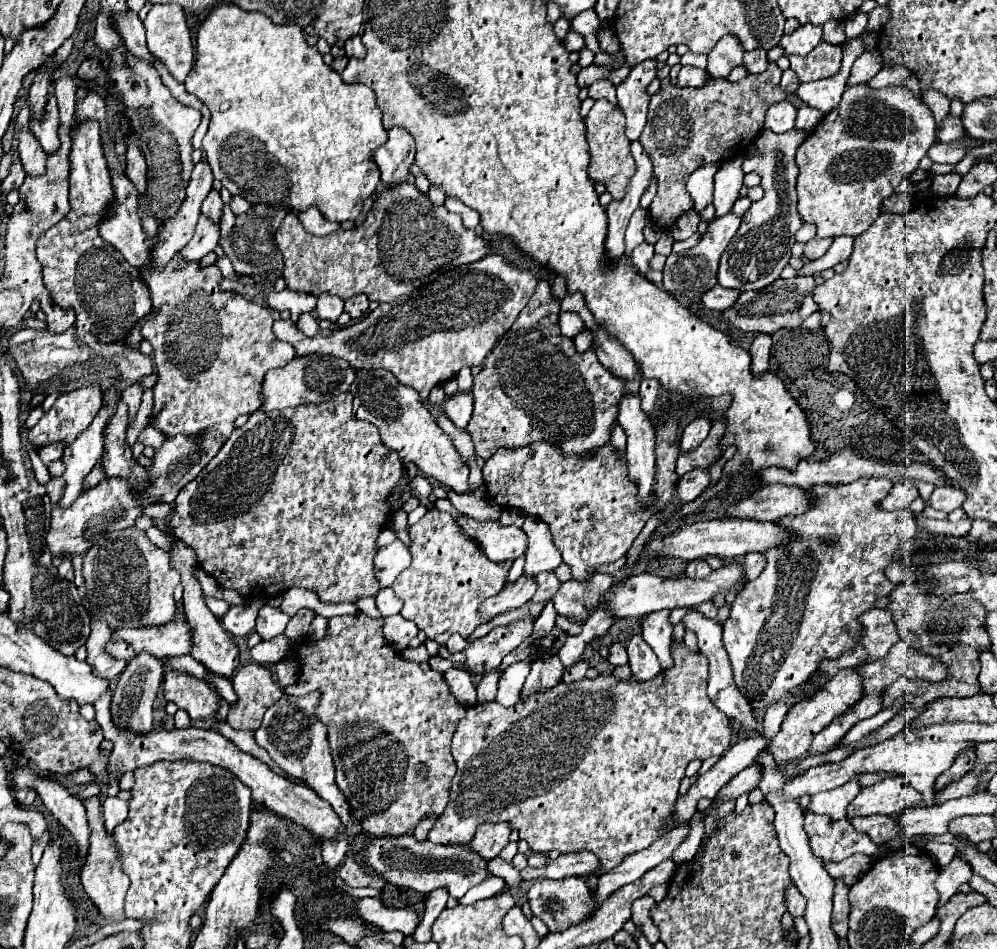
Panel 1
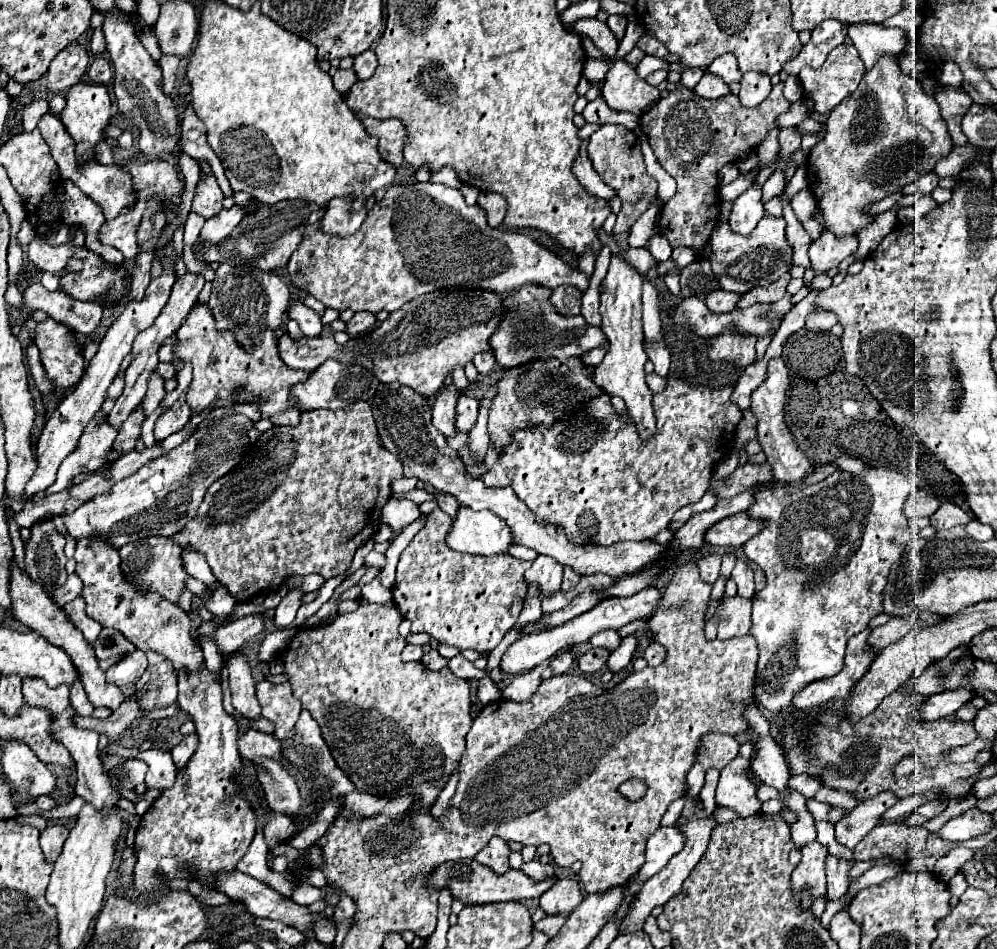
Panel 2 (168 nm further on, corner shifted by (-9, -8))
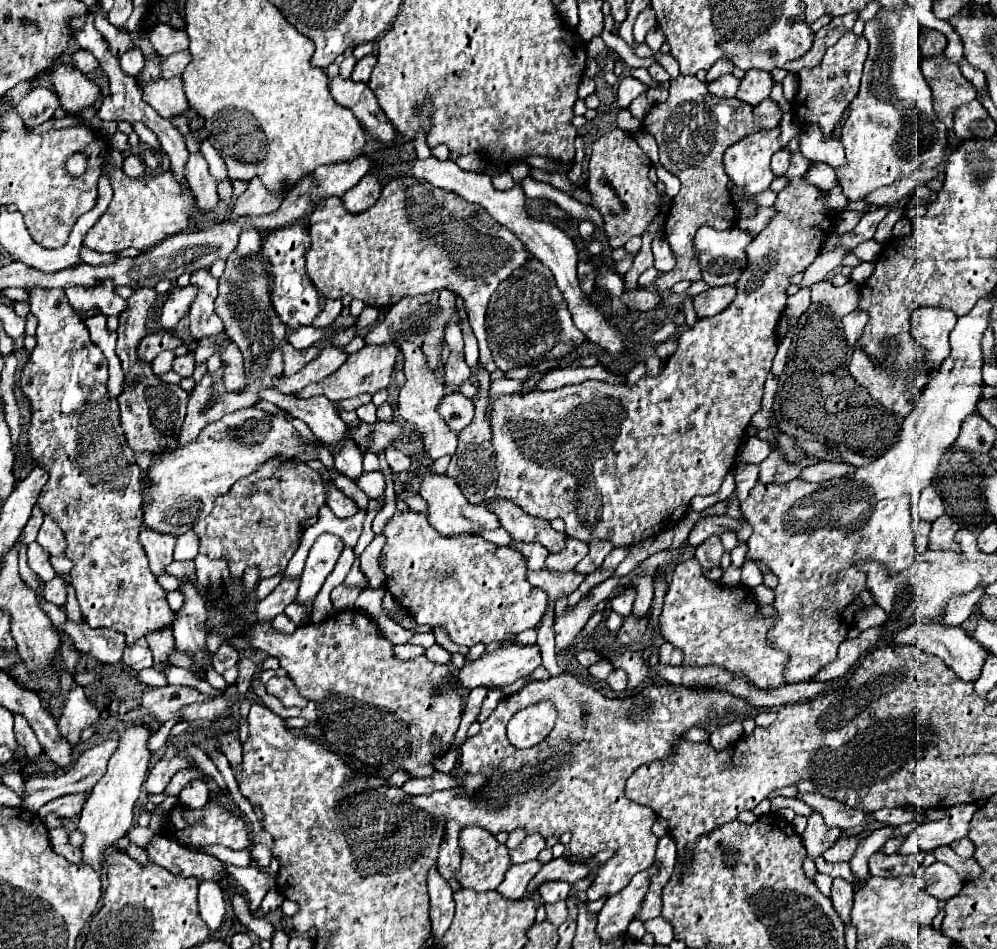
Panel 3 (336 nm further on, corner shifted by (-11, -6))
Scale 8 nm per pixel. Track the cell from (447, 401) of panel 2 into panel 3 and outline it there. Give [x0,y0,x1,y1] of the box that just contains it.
[444,352,470,392]

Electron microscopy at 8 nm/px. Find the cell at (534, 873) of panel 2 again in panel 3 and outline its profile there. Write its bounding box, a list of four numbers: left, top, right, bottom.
[496,860,540,900]

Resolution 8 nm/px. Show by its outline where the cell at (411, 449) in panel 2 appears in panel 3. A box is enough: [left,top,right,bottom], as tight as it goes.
[488,498,566,552]

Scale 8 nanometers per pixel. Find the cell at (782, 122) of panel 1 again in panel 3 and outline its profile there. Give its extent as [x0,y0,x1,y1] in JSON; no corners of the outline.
[772,148,790,176]

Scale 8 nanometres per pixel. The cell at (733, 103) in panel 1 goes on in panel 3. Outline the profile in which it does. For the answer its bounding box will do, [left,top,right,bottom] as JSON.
[642,74,782,292]

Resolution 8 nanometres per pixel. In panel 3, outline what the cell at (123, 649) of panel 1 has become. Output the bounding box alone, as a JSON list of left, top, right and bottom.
[62,620,126,664]

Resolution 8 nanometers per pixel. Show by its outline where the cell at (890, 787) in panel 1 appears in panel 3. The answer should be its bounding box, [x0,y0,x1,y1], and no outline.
[824,836,858,862]

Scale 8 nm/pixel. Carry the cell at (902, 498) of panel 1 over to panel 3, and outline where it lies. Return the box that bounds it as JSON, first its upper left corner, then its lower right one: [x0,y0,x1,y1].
[912,486,944,522]

